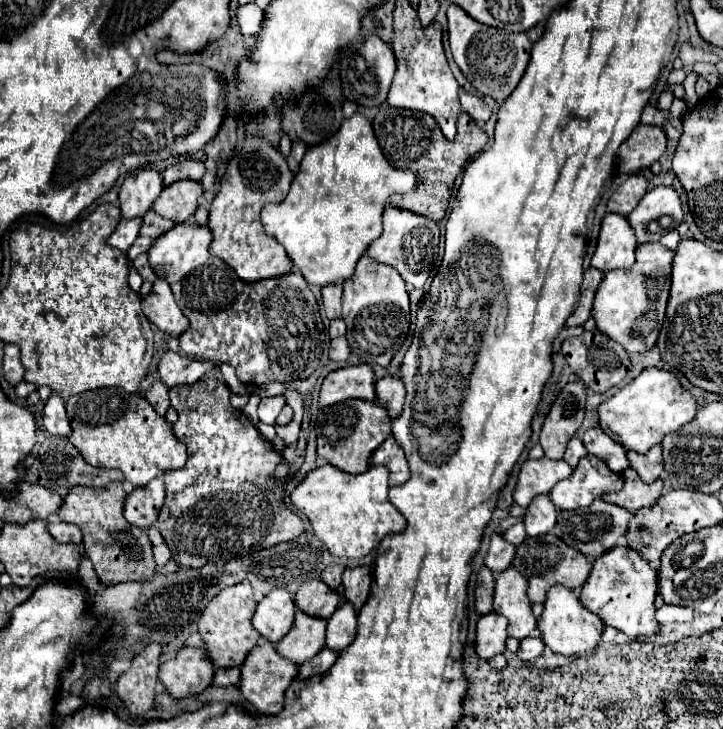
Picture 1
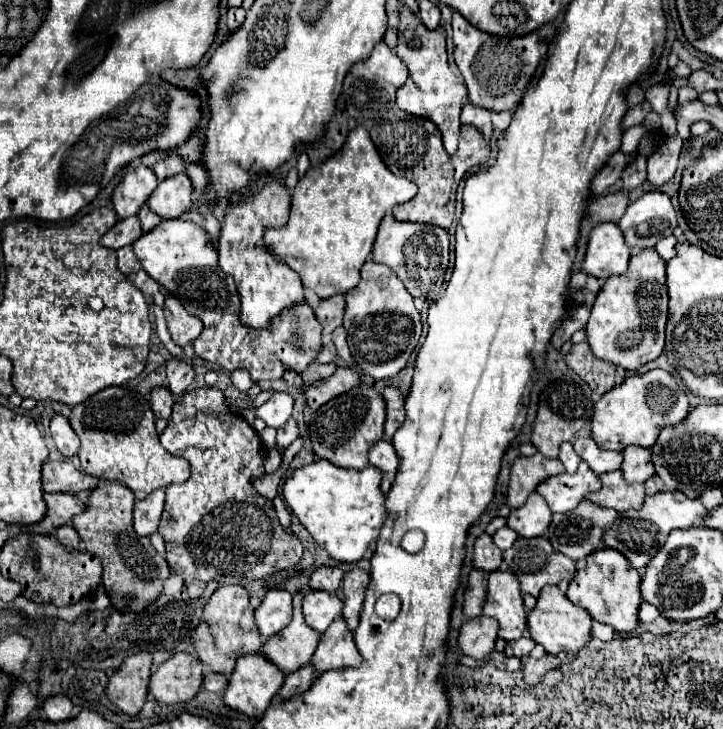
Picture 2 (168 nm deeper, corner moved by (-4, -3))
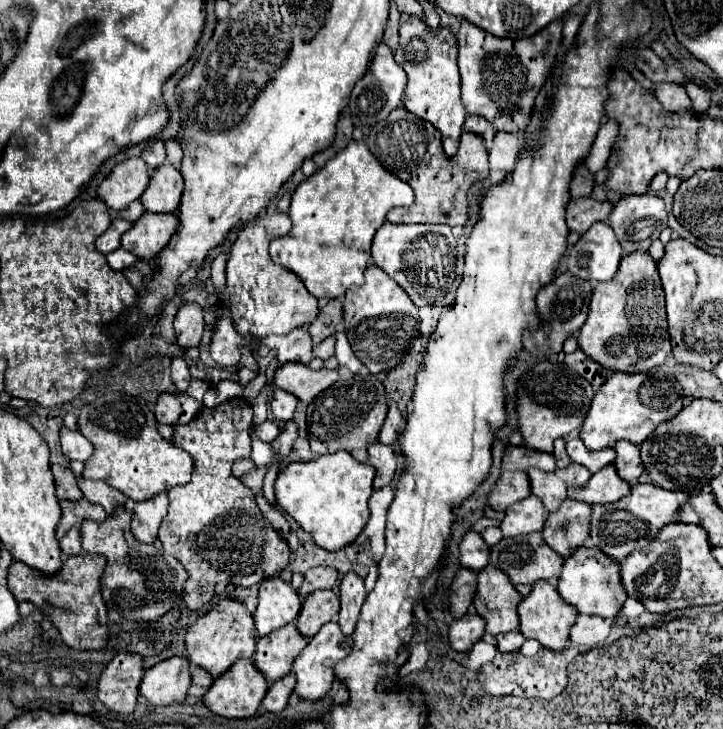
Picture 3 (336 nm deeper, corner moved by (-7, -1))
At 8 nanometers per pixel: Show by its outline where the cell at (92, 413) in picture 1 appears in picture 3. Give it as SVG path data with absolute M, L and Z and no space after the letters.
M107 393L79 411L79 433L95 447L83 469L83 479L101 479L133 501L147 501L161 491L191 479L193 459L157 433L157 419L141 397Z

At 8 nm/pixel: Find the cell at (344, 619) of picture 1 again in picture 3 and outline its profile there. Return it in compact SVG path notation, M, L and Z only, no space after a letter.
M337 621L325 623L319 629L319 633L315 637L311 637L309 645L303 649L303 653L293 663L293 673L297 677L295 693L299 697L303 697L303 699L319 699L319 697L323 697L331 689L331 685L335 681L335 677L333 677L335 663L345 659L351 653L351 649L353 649L353 639L341 633L339 623Z

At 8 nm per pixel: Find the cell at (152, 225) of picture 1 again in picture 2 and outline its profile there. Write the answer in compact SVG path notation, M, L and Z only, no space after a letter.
M142 205L142 209L138 211L138 219L140 219L140 223L142 223L142 231L144 231L144 233L148 233L148 229L152 229L154 225L160 223L160 217L158 217L156 213L152 213L146 205Z

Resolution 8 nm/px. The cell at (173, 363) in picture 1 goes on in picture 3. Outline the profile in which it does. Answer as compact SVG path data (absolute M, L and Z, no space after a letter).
M175 357L171 361L171 377L173 377L173 383L175 383L175 387L177 387L179 393L183 393L189 387L191 373L189 373L189 367L187 367L187 363L185 363L183 357Z

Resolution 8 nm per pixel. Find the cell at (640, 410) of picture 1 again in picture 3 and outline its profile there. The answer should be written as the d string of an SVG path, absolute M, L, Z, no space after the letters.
M649 371L639 375L613 373L591 401L591 409L581 427L581 439L591 451L613 447L617 441L627 439L635 445L643 443L655 427L675 417L685 403L681 385L665 371Z

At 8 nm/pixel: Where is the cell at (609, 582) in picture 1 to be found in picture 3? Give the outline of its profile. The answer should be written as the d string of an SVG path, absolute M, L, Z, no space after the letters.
M579 547L569 559L565 559L557 591L567 603L575 605L579 613L599 615L603 619L617 619L627 601L627 591L623 591L619 579L619 563L609 555L603 555L597 547Z

